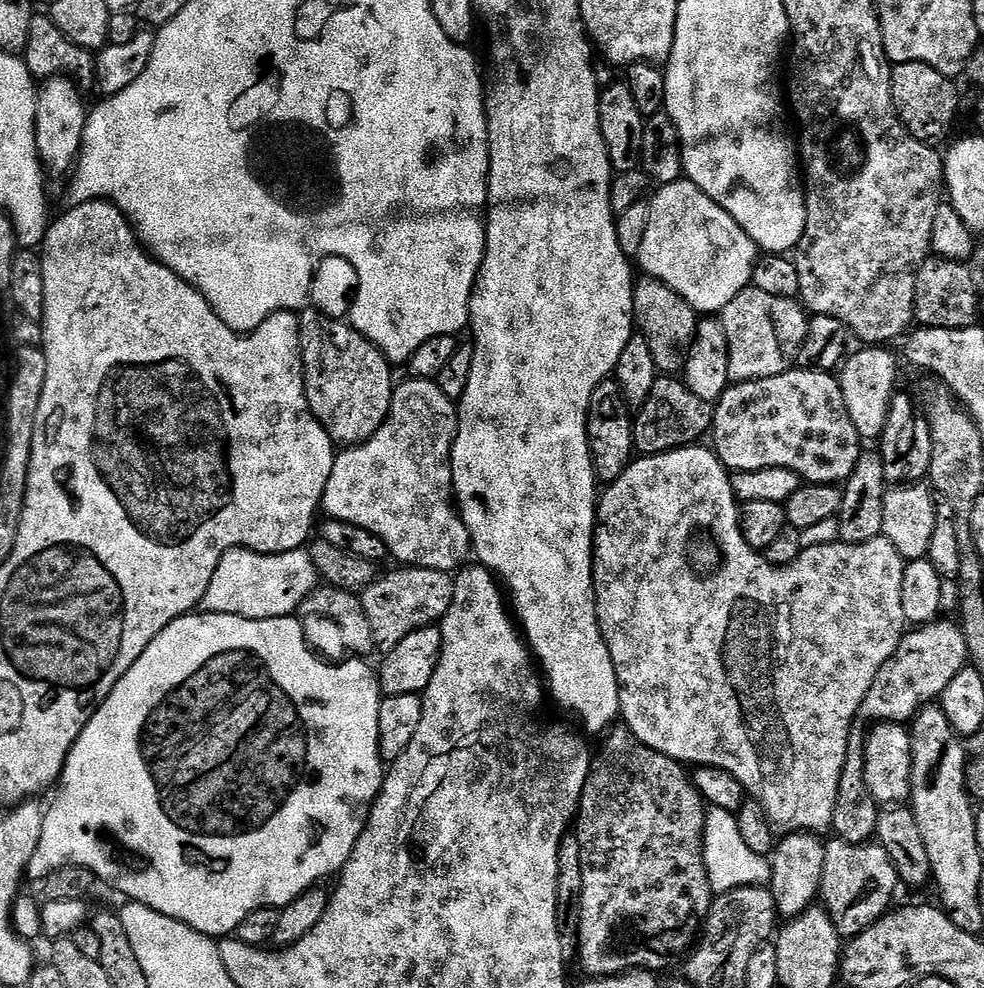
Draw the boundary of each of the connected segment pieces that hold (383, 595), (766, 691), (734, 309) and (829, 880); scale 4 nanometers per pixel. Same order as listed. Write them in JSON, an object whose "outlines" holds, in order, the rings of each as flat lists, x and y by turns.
{"outlines":[[[407,566,397,569,385,576,383,573,362,592,366,618,370,618,377,645,384,650,398,646,398,642,402,642,406,634,414,634,414,630,439,625,454,602,456,581,453,573]],[[689,446,687,448,676,448,672,452,663,452,653,456,640,456,633,459,628,469,612,484,603,489,598,500,596,509,596,539,592,549,592,577,594,578,594,590,596,591,596,613,600,629,604,635,606,646,610,650,610,658,614,658,614,670,618,674,620,683,620,716,623,723,635,734,640,742,650,746,652,750,658,750,660,754,666,754,674,758,679,764,685,766,714,766,734,774,738,782,742,782,745,793,749,797,758,798,760,805,766,810,766,814,772,820,777,829,789,832,811,832,813,834,824,834,831,829,833,819,836,814,836,799,838,798,838,788,842,782,842,772,846,766,848,757,848,739,852,733,853,724,857,723,862,698,870,691,870,686,874,686,874,678,878,678,878,670,898,650,900,639,904,637,906,631,906,621,902,614,902,578,904,577,905,560,894,550,894,546,885,536,874,538,870,542,861,544,845,544,837,542,830,545,810,546,800,553,800,557,793,564,781,564,779,566,769,562,757,549,751,548,742,534,740,525,740,504,737,501,729,469,725,468,722,461,716,457,715,451,711,447]],[[749,286,718,313,718,319,726,330,730,350,729,381,743,382,793,371,806,342,810,316,796,300,774,298,774,294,766,294,766,290]],[[832,838,825,848,826,865,820,887,822,907,830,914,841,938,851,938,876,924,893,907,892,899,900,886,897,870,887,850,876,842,854,844]]]}

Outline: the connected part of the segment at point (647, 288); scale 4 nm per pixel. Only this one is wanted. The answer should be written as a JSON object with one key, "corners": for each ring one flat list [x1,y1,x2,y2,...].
{"corners":[[644,276,635,285,633,321,639,333,648,339,657,371,663,375,677,375,688,361,688,351,696,339,699,315,672,287,666,286,661,280]]}

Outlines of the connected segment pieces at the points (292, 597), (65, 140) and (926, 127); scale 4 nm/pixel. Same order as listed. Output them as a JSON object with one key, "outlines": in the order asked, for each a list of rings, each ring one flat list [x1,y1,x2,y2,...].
{"outlines":[[[232,548,218,562,218,570,214,570,214,578,210,578,210,586,206,586,206,594,202,601,205,612,214,614,234,614,251,620,265,620,279,616,293,615,300,604,318,587,318,573,312,561,311,551,295,548,289,552,266,554,252,552,249,548]],[[50,78,39,89,36,105,36,145,40,162,49,177,67,177,80,155,90,108,89,105,84,105,84,96,79,87,81,88,81,85,72,78]],[[922,62,897,64,892,70,892,93,896,113,909,134,925,142,937,142,952,128,960,112,960,96,951,79]]]}

